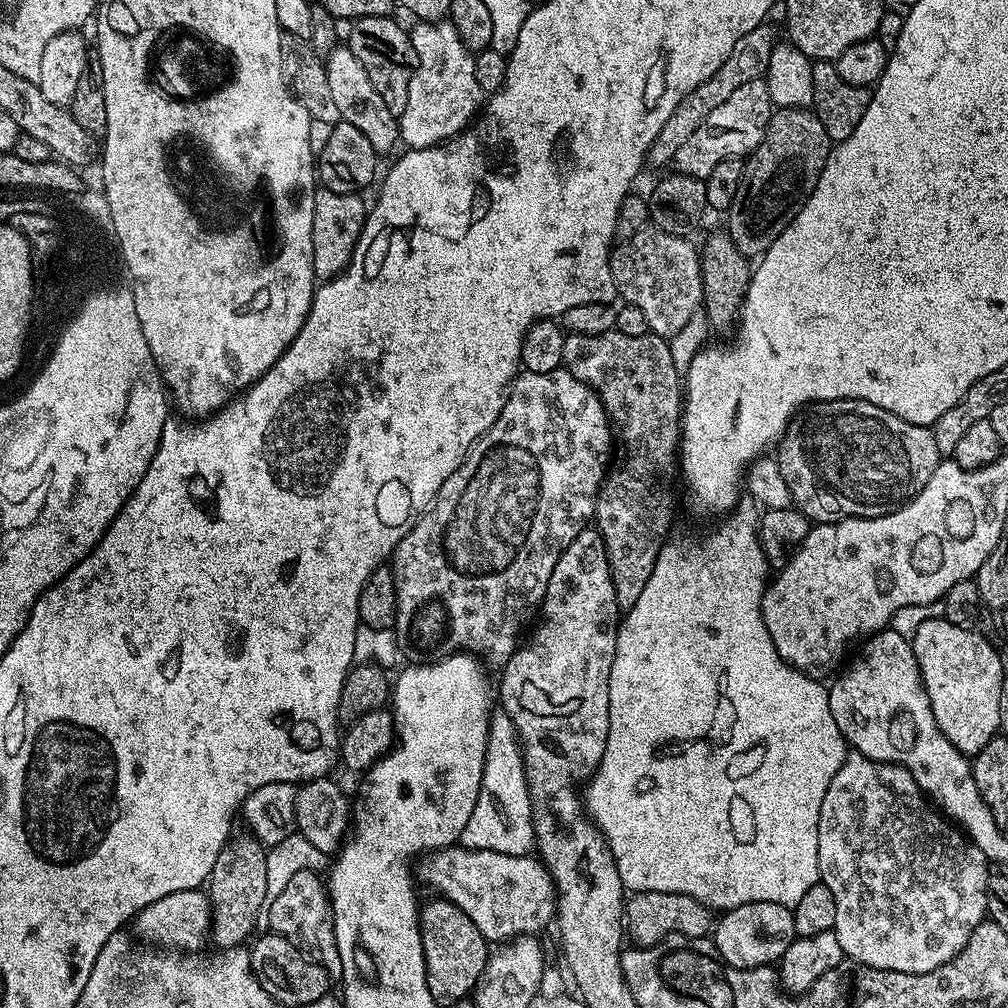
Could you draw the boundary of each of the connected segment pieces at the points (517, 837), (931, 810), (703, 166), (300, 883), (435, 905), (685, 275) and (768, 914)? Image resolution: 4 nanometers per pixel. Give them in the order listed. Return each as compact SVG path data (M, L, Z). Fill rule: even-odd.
M496 710L488 719L486 758L478 802L474 802L474 814L470 814L470 822L466 822L466 830L462 830L459 843L465 848L526 856L533 851L535 842L532 803L528 793L528 779L524 773L524 754L516 738L512 719L504 711Z
M849 751L844 757L838 774L830 782L826 790L826 798L822 798L822 814L818 814L818 866L820 867L820 883L834 894L834 906L838 910L836 915L836 927L834 929L838 938L838 946L842 946L845 957L853 960L856 966L877 968L878 970L894 970L902 974L926 974L930 970L938 970L950 958L957 956L966 946L970 934L979 924L984 923L988 916L988 877L990 865L988 859L974 846L972 841L953 826L921 792L918 782L907 769L900 764L887 764L884 761L874 761L864 757L862 753Z
M763 78L738 86L738 90L734 90L718 110L712 111L710 118L706 118L706 122L702 122L702 126L698 126L698 130L694 130L694 134L690 134L688 141L678 149L675 171L681 176L705 180L718 162L747 157L762 142L773 111L770 90Z
M311 867L299 870L298 874L295 874L294 878L284 887L282 894L274 900L273 906L270 907L269 926L275 935L286 938L286 942L295 946L303 956L309 956L315 964L322 966L322 970L326 970L329 978L342 977L342 954L340 944L334 938L332 903L328 900L325 881Z
M436 898L420 908L420 951L426 966L428 993L442 1006L453 1006L473 995L478 978L488 961L489 941L457 905Z
M649 224L634 234L633 238L621 241L613 247L609 260L611 276L622 292L622 300L641 309L646 317L649 331L655 336L671 339L682 330L690 318L696 316L703 305L704 291L701 288L701 266L699 251L687 237L666 234L661 228Z
M750 902L746 906L727 909L721 916L724 917L721 920L719 917L714 924L714 943L720 957L735 968L762 968L775 965L784 957L786 950L797 937L794 930L792 908L786 904L779 904L778 902Z

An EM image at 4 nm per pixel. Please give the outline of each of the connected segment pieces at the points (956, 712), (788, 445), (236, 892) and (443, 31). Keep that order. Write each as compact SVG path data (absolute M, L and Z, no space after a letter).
M943 618L921 621L910 641L918 658L922 682L932 703L936 725L954 742L959 752L971 758L1000 731L1004 664L996 648L975 627L954 626Z
M822 400L801 411L784 432L775 462L790 486L793 505L816 524L839 524L856 516L884 516L914 499L942 459L931 427L911 424L882 406L861 400Z
M233 835L218 854L214 870L208 875L206 891L212 903L211 943L217 949L238 948L245 943L248 935L255 933L258 910L266 899L266 860L267 851L255 836Z
M451 19L425 20L413 25L410 35L416 55L416 73L410 78L406 110L398 117L400 140L408 150L429 148L459 136L482 108L482 93L474 78L476 57L458 38Z

